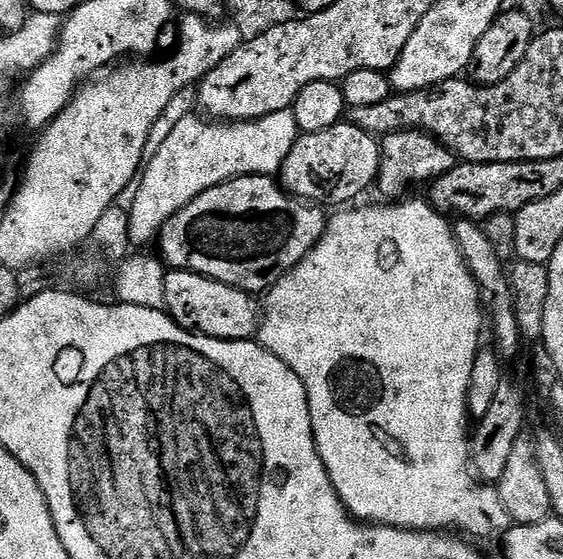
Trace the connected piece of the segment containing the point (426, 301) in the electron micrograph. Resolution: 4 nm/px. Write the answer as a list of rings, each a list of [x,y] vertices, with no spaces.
[[[409,198],[407,201],[388,201],[383,205],[385,207],[356,207],[351,209],[340,209],[336,216],[327,220],[322,237],[318,241],[318,245],[314,245],[314,249],[307,257],[305,257],[297,267],[290,273],[286,273],[277,283],[268,288],[262,299],[262,310],[260,311],[260,326],[258,328],[258,342],[261,347],[267,349],[270,353],[274,353],[274,357],[278,357],[286,365],[290,365],[290,369],[294,369],[294,373],[298,373],[298,377],[304,382],[304,388],[308,394],[308,408],[310,409],[310,421],[312,422],[312,432],[316,438],[316,448],[324,462],[326,473],[330,477],[330,481],[334,485],[336,495],[344,502],[353,519],[363,521],[368,525],[383,525],[386,527],[405,527],[407,531],[437,531],[439,529],[448,529],[452,527],[461,527],[465,536],[476,539],[492,539],[503,536],[508,528],[513,526],[512,518],[506,513],[506,505],[502,505],[502,497],[499,490],[492,485],[475,485],[474,476],[468,466],[468,441],[470,438],[470,416],[468,413],[468,390],[470,389],[470,373],[474,373],[474,361],[476,360],[476,352],[482,346],[480,340],[480,315],[482,319],[482,300],[480,297],[480,289],[476,286],[474,277],[470,273],[470,269],[464,264],[462,253],[456,244],[456,232],[453,224],[449,222],[445,216],[441,215],[431,202],[424,201],[419,203],[418,200]]]

